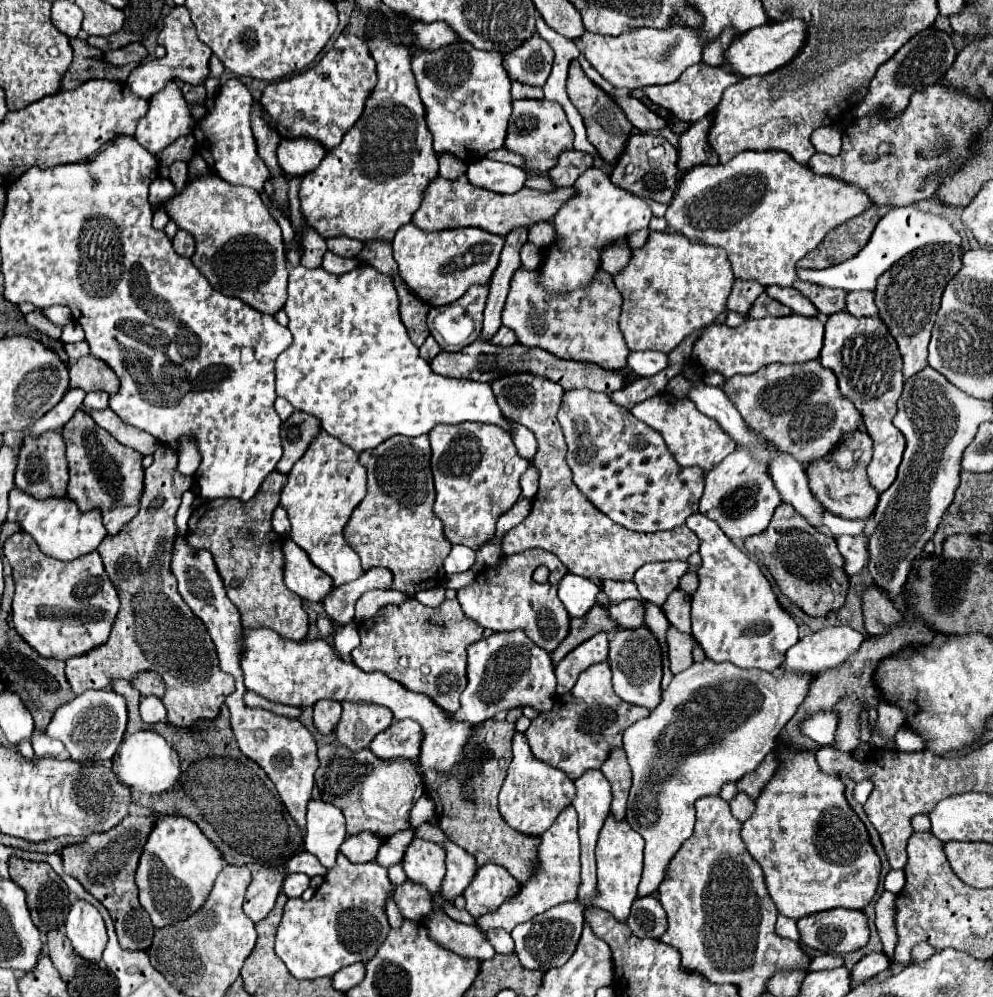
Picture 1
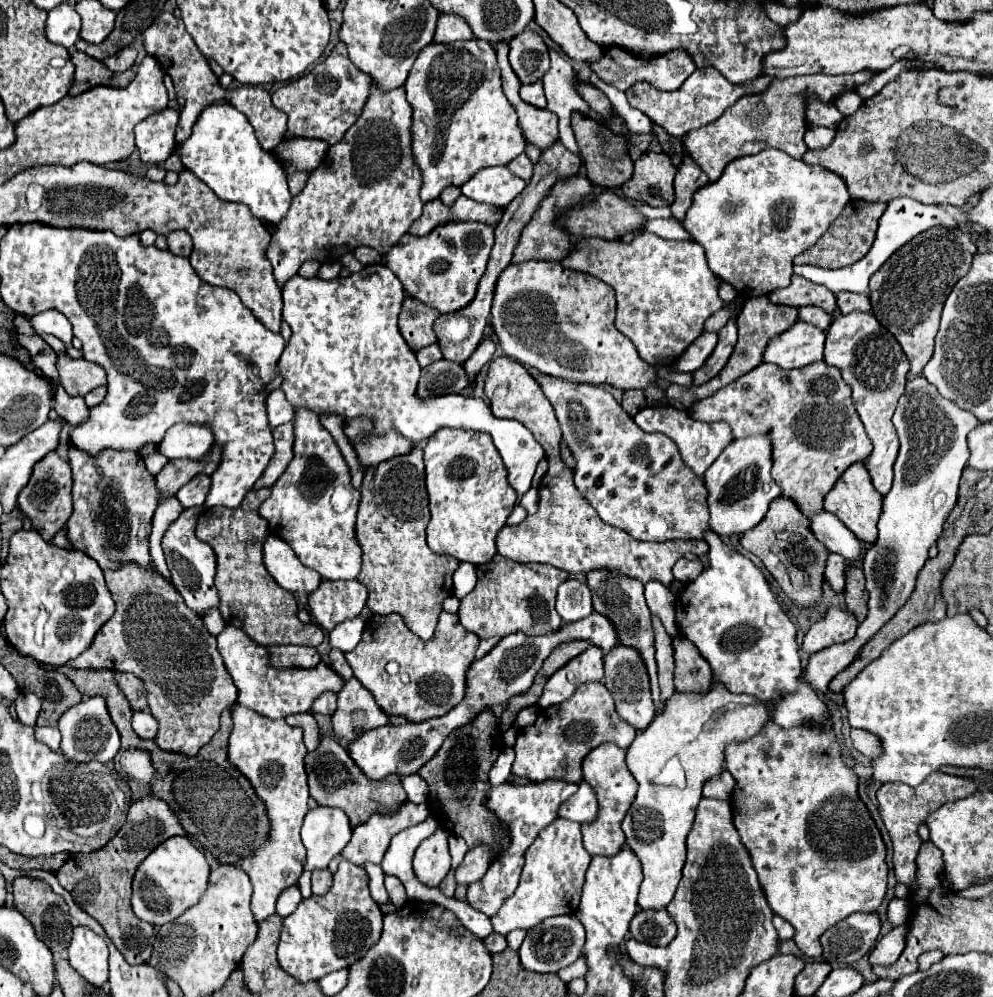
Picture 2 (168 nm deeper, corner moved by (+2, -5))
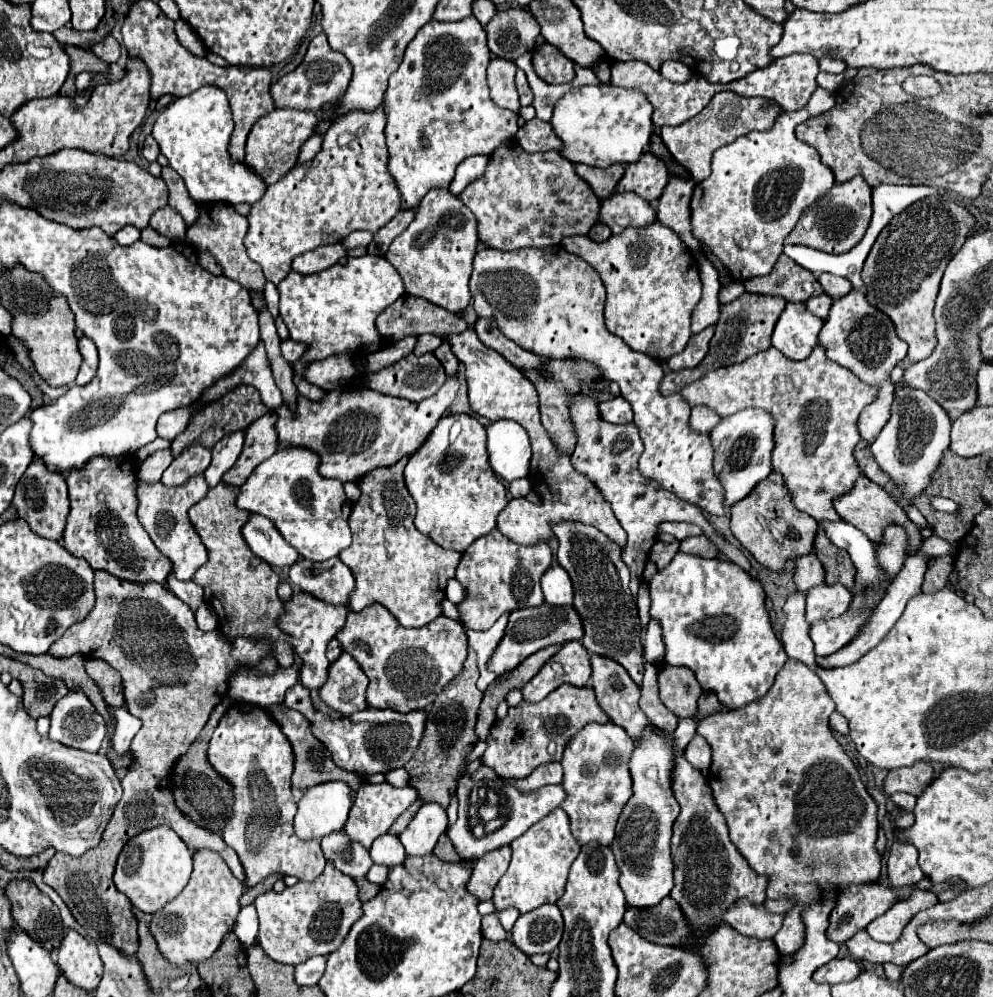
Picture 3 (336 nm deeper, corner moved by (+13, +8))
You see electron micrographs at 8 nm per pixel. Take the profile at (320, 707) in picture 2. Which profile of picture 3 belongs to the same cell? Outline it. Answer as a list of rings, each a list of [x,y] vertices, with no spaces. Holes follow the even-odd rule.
[[[303,591],[293,593],[291,599],[287,599],[283,603],[283,607],[285,607],[285,613],[281,617],[277,617],[277,625],[283,633],[289,635],[287,641],[301,659],[299,681],[307,689],[319,689],[327,679],[327,667],[329,667],[329,661],[325,657],[327,643],[343,629],[349,609],[347,609],[347,605],[333,607],[333,605],[329,605],[325,601],[319,601],[317,597],[313,597],[309,593],[303,593]]]

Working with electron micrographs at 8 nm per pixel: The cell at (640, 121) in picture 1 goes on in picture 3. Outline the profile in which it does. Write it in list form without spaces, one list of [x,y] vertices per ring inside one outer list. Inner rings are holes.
[[[549,43],[533,49],[533,69],[547,83],[569,83],[575,77],[573,61]]]

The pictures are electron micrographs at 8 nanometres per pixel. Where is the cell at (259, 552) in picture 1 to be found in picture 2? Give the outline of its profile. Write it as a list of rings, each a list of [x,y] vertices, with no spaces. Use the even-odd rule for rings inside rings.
[[[270,488],[248,492],[244,504],[238,508],[214,506],[200,514],[196,536],[210,544],[218,558],[216,588],[220,594],[220,614],[226,624],[242,628],[252,640],[262,646],[318,646],[324,632],[316,624],[302,624],[296,616],[296,600],[290,592],[284,592],[268,574],[262,560],[262,544],[268,536],[268,522],[258,516],[260,504],[270,496]]]

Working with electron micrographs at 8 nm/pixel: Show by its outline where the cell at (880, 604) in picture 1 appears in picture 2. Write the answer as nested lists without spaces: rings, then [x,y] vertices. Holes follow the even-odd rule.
[[[848,568],[846,572],[846,588],[844,588],[844,600],[848,610],[856,616],[858,622],[866,618],[868,606],[862,604],[862,600],[868,600],[868,590],[864,588],[864,572],[862,568]]]

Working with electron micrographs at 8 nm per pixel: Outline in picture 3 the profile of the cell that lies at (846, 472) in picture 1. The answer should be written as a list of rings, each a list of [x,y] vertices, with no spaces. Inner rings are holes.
[[[859,477],[859,479],[857,479],[853,491],[851,491],[849,495],[841,497],[841,499],[835,503],[835,509],[837,509],[837,513],[839,513],[847,523],[851,523],[851,525],[855,525],[857,529],[861,529],[861,531],[863,531],[871,541],[875,541],[875,543],[881,543],[885,527],[887,527],[887,525],[893,525],[893,523],[899,525],[899,527],[903,527],[905,533],[907,533],[907,555],[917,553],[917,549],[919,549],[921,543],[923,543],[921,529],[907,517],[907,513],[891,499],[891,495],[889,495],[883,487],[875,485],[873,481],[869,481],[869,479],[865,479],[865,477]]]

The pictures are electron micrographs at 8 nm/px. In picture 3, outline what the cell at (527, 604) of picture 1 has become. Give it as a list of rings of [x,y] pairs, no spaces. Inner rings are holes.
[[[499,529],[479,537],[461,557],[457,565],[457,579],[467,591],[465,603],[459,603],[459,615],[467,629],[485,631],[501,615],[511,613],[521,607],[541,605],[543,593],[539,579],[551,565],[551,549],[547,543],[537,545],[519,545],[505,537]]]

